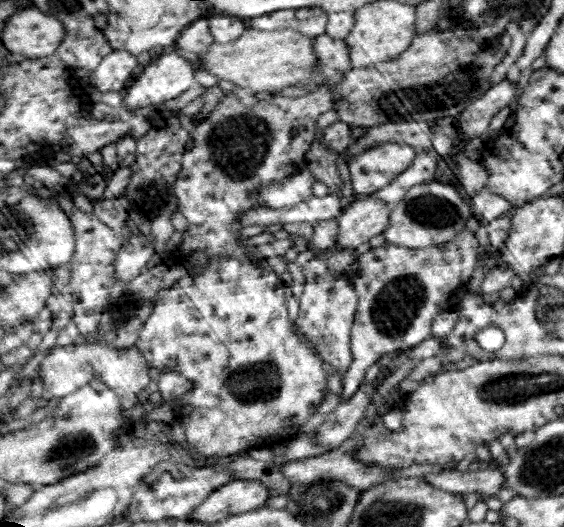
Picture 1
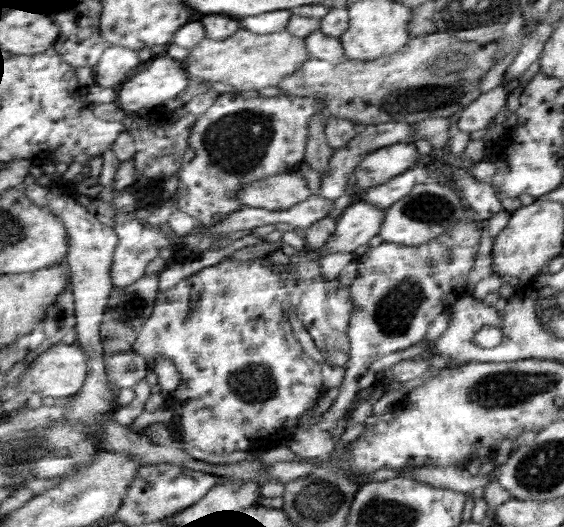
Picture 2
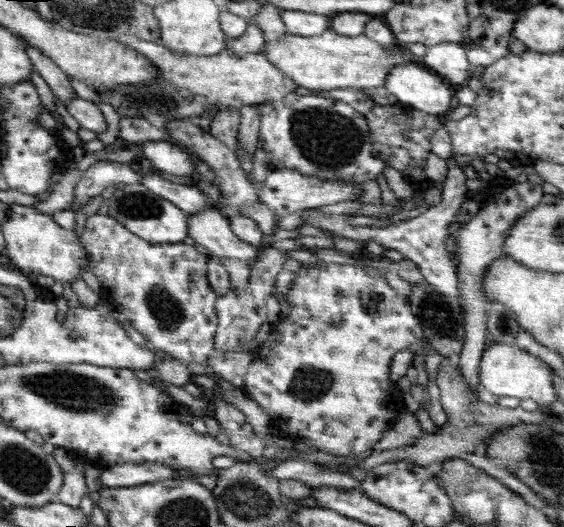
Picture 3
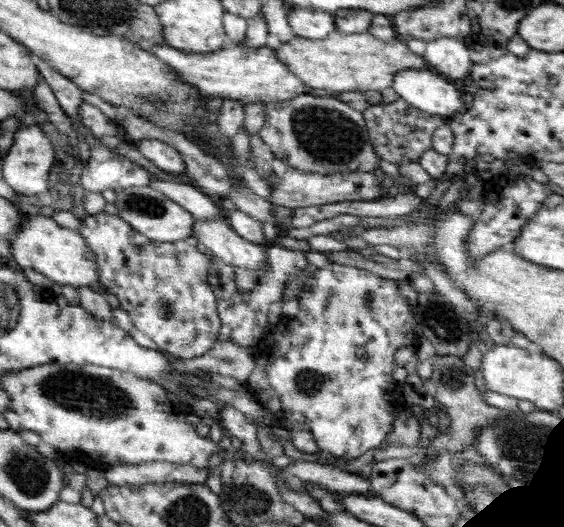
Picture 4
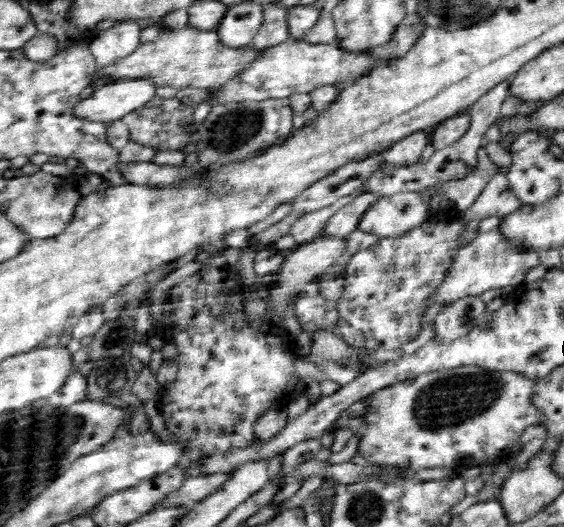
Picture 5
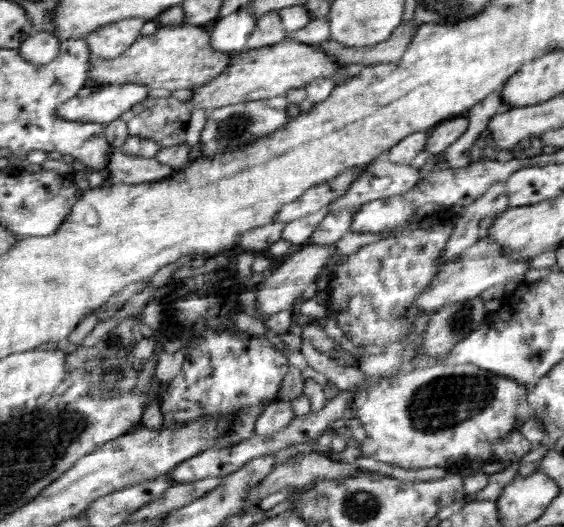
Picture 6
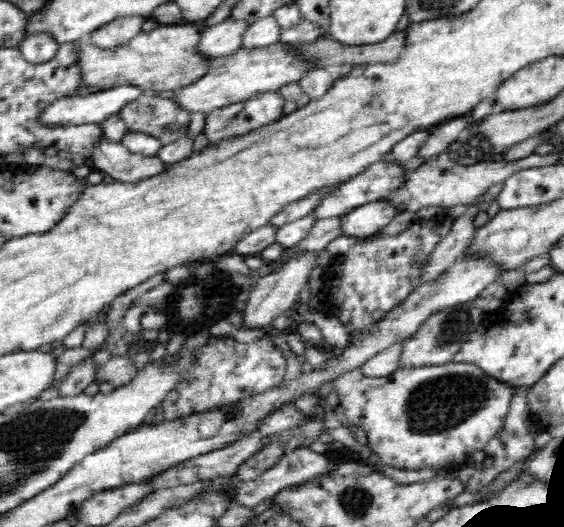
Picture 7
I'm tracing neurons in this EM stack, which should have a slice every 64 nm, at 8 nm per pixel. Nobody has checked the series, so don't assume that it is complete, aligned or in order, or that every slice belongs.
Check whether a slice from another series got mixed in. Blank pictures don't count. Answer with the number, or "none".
none

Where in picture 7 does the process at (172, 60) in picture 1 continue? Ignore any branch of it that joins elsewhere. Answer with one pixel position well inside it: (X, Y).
(93, 109)

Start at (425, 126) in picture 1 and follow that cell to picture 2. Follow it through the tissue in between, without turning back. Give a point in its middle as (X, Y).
(341, 168)

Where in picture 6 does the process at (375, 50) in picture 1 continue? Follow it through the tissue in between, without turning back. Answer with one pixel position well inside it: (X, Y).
(368, 13)

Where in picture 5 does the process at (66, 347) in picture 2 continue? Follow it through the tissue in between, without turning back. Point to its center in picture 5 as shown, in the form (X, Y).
(21, 380)

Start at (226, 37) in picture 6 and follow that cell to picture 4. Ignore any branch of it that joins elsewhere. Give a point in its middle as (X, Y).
(314, 24)

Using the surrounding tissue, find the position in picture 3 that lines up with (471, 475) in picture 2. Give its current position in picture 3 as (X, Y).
(92, 475)

